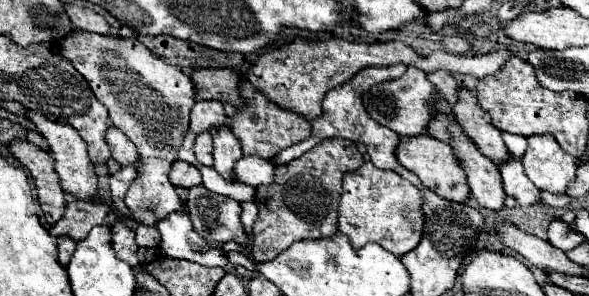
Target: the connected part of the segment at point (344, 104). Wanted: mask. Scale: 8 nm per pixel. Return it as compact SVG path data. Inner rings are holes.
M403 64L378 67L369 66L366 70L360 70L350 82L346 82L346 84L342 84L342 86L330 90L330 92L326 94L324 102L322 102L322 108L324 108L322 116L318 116L318 118L312 122L312 136L310 136L308 140L302 140L302 142L298 142L298 144L294 144L294 146L282 150L272 162L274 162L274 164L292 162L292 160L300 158L304 152L308 152L310 148L314 148L318 142L322 142L322 140L326 140L326 138L332 138L332 136L340 136L340 138L348 138L348 140L352 140L352 142L362 142L362 144L368 148L368 154L370 154L370 160L372 160L374 166L378 166L378 168L382 168L382 170L392 170L392 172L396 172L396 174L400 174L402 178L406 178L408 182L412 182L414 186L422 186L420 180L418 180L418 176L412 174L410 170L406 170L404 166L400 166L398 160L396 160L396 154L394 154L394 152L396 152L396 146L398 146L398 134L394 134L390 128L384 128L384 126L378 124L378 122L374 122L374 120L368 116L368 112L364 110L362 98L360 98L364 90L368 90L368 88L374 86L374 84L384 82L384 80L376 80L376 78L396 80L398 76L402 76L402 74L406 72L406 69L407 67Z

